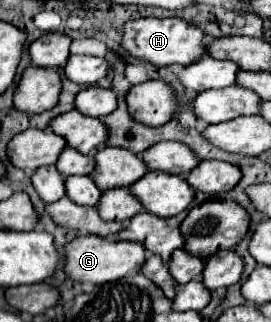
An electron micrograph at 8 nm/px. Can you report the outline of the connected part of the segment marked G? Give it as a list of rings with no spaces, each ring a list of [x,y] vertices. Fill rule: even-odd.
[[[79,236],[65,246],[65,252],[67,252],[67,266],[65,266],[67,276],[77,282],[93,282],[93,284],[113,282],[117,278],[123,278],[125,274],[139,272],[147,260],[147,250],[139,242],[123,242],[109,238],[105,240],[101,236]]]

